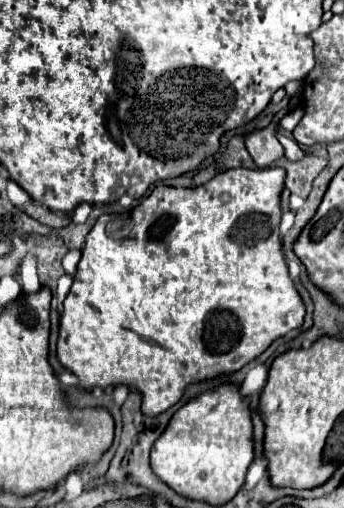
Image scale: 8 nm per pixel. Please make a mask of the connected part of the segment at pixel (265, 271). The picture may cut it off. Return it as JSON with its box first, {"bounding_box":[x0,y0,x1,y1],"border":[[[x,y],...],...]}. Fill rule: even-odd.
{"bounding_box":[57,168,305,416],"border":[[[235,168],[227,170],[223,174],[217,174],[213,180],[209,180],[203,186],[197,188],[171,188],[171,186],[155,186],[155,190],[141,200],[131,214],[117,216],[117,214],[103,214],[87,234],[83,256],[77,266],[77,274],[73,278],[71,292],[67,294],[63,302],[63,314],[59,322],[59,342],[57,342],[57,358],[59,362],[79,380],[79,388],[89,392],[93,388],[107,388],[107,386],[119,386],[125,384],[129,388],[135,388],[141,394],[141,412],[145,416],[157,416],[177,404],[183,396],[183,390],[201,380],[213,380],[221,374],[233,374],[247,366],[251,360],[255,360],[259,354],[263,354],[277,338],[285,336],[289,330],[295,330],[303,324],[305,306],[301,302],[301,296],[297,294],[293,280],[289,276],[287,264],[283,260],[283,250],[279,242],[279,222],[281,222],[281,190],[285,182],[285,170],[281,168],[263,168],[263,170],[247,170],[247,168]],[[117,218],[125,222],[129,220],[129,228],[123,234],[115,234]]]}

